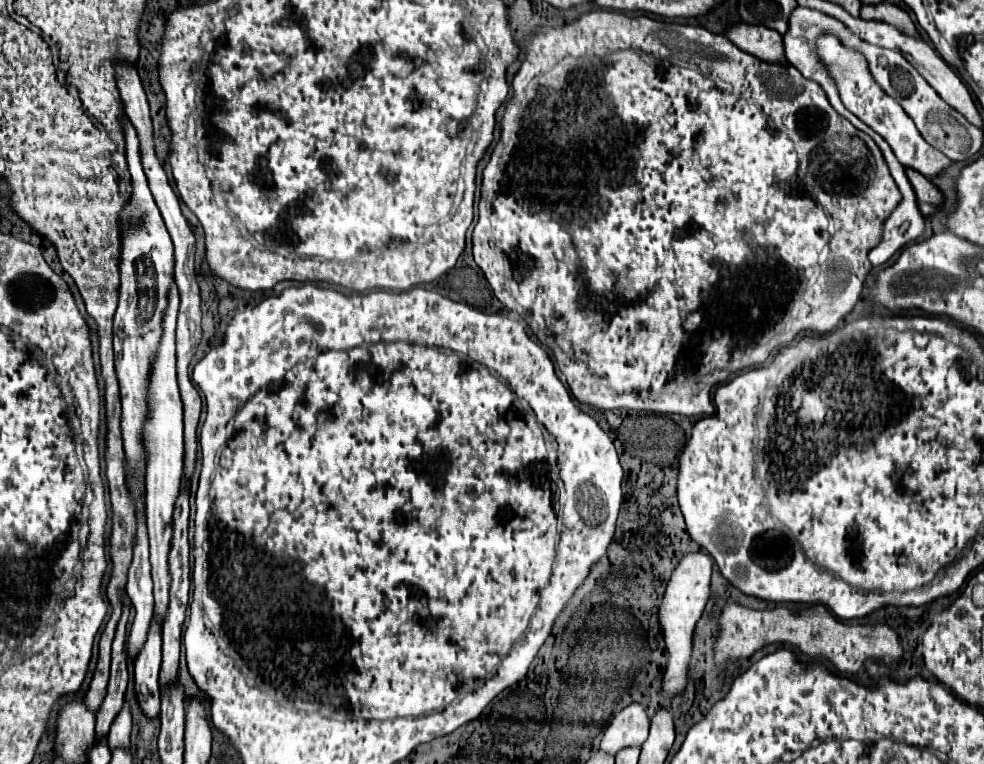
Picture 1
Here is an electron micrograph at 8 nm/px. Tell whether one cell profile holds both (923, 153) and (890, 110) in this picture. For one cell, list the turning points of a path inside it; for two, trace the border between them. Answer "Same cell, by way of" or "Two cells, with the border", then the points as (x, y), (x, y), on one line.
Same cell, by way of (921, 146)

